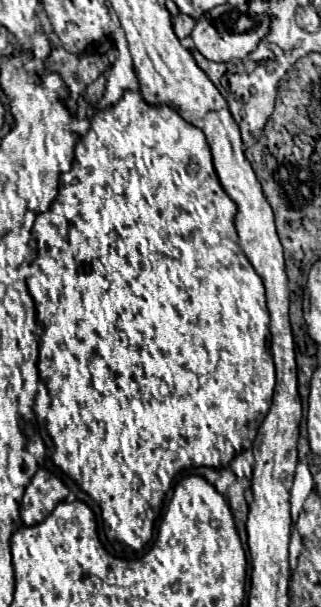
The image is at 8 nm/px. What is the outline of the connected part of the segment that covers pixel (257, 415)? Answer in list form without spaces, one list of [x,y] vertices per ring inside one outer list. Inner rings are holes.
[[[127,90],[123,98],[107,108],[97,108],[85,136],[75,144],[73,166],[59,180],[59,196],[49,212],[39,214],[33,226],[37,240],[37,258],[29,264],[27,288],[35,300],[39,326],[39,386],[35,396],[35,414],[39,424],[53,440],[53,462],[75,480],[99,506],[103,526],[109,538],[117,538],[125,546],[141,552],[153,536],[153,524],[163,508],[163,500],[175,476],[195,466],[227,466],[241,450],[251,448],[253,436],[265,412],[271,406],[275,388],[275,366],[267,346],[269,310],[265,288],[239,246],[235,230],[237,204],[223,190],[205,134],[185,122],[169,106],[147,104],[139,92]]]

